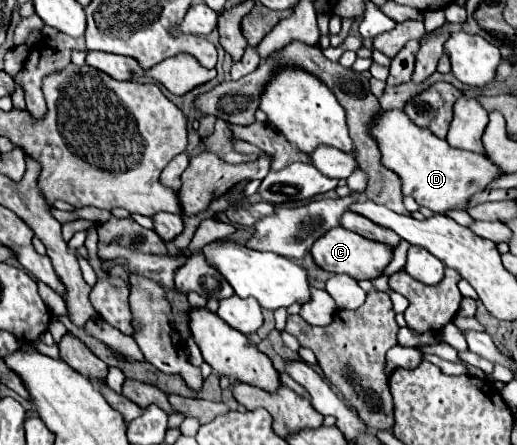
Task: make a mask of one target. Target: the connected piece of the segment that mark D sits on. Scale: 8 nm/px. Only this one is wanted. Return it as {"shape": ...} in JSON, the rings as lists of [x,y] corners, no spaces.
{"shape":[[[401,109],[379,111],[367,133],[381,149],[381,165],[401,177],[403,193],[411,195],[421,207],[429,207],[435,213],[465,209],[469,197],[483,191],[499,175],[497,165],[493,165],[485,155],[451,147],[429,129],[417,127]]]}

